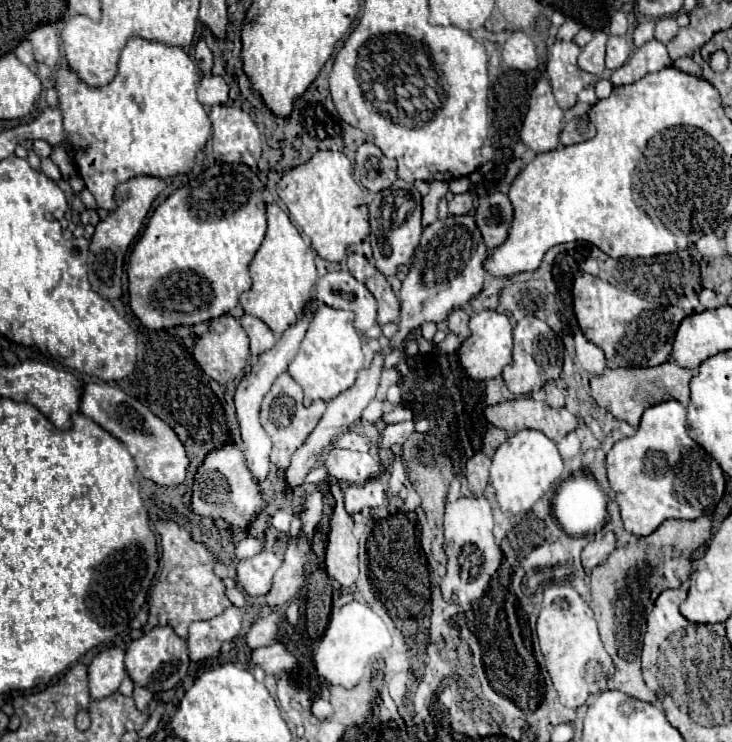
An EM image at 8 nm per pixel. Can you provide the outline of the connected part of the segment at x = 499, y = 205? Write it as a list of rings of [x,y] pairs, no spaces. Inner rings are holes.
[[[494,192],[484,198],[474,210],[474,220],[488,250],[500,246],[506,240],[512,222],[512,206],[508,196],[502,192]]]

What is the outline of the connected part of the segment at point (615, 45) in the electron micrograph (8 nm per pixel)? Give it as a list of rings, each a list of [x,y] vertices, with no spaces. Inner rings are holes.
[[[610,36],[606,46],[606,68],[616,70],[620,68],[630,56],[630,46],[622,36]]]

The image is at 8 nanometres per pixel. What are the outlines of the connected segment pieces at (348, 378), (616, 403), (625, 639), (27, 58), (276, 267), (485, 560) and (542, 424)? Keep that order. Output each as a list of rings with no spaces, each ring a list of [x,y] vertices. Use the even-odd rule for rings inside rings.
[[[320,304],[316,308],[314,320],[310,322],[306,336],[300,344],[300,350],[296,358],[288,366],[288,374],[302,386],[306,396],[306,406],[314,400],[330,402],[340,392],[348,390],[358,370],[364,366],[364,354],[362,354],[362,340],[356,328],[352,326],[354,314],[350,310],[334,310],[330,306]]]
[[[668,360],[656,368],[616,368],[616,370],[606,368],[604,374],[590,378],[590,394],[598,402],[598,406],[606,408],[618,420],[624,420],[636,428],[642,412],[654,404],[674,398],[674,400],[682,402],[684,406],[688,406],[688,400],[690,400],[688,384],[690,384],[692,376],[696,376],[696,374],[698,374],[698,370],[682,368],[682,366],[674,364],[672,360]]]
[[[696,518],[692,522],[680,522],[680,520],[666,520],[662,522],[650,536],[638,538],[638,542],[628,544],[624,548],[616,548],[608,560],[592,570],[592,610],[596,614],[598,630],[602,636],[602,642],[612,656],[616,664],[616,674],[612,676],[612,686],[632,698],[656,704],[656,694],[644,684],[642,672],[640,672],[640,654],[642,654],[642,638],[646,634],[646,616],[652,612],[652,606],[656,598],[670,588],[680,588],[682,582],[690,578],[690,556],[692,552],[702,546],[710,538],[710,520]]]
[[[24,40],[24,42],[20,42],[20,46],[14,50],[14,54],[16,54],[16,58],[20,60],[20,62],[24,62],[26,66],[32,66],[34,64],[34,54],[32,54],[32,46],[30,46],[30,42],[28,40]]]
[[[268,204],[266,238],[250,264],[252,288],[240,296],[244,312],[260,318],[276,336],[282,336],[308,312],[308,304],[312,300],[310,290],[318,280],[318,273],[322,273],[319,272],[320,265],[325,272],[330,269],[330,264],[302,240],[296,226],[288,220],[288,214],[280,206]]]
[[[484,495],[461,497],[454,502],[446,502],[446,514],[444,514],[446,544],[444,544],[444,550],[448,556],[448,572],[440,582],[442,596],[446,602],[463,605],[483,598],[492,579],[492,574],[496,573],[500,567],[500,560],[502,560],[500,545],[493,534],[497,520],[503,520],[503,514],[498,516]]]
[[[516,398],[508,402],[500,402],[486,408],[486,418],[496,428],[506,430],[508,434],[516,434],[520,430],[540,430],[554,442],[560,442],[568,432],[578,426],[578,420],[568,410],[554,410],[544,402],[536,402],[532,398]]]

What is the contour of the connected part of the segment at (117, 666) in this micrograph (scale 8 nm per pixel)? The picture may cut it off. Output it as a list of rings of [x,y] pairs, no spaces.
[[[108,648],[102,650],[88,666],[88,688],[92,700],[102,700],[114,694],[126,676],[124,650]]]

